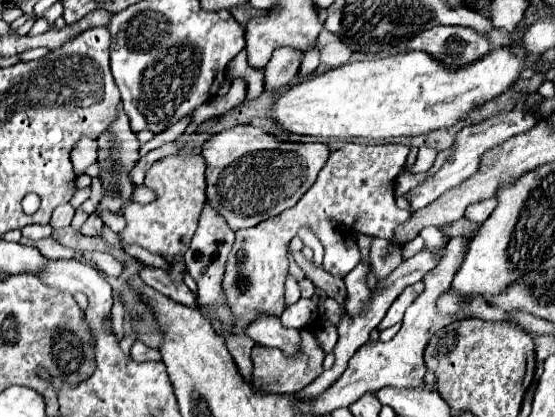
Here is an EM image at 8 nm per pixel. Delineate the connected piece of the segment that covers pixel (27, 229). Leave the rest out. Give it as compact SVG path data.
M25 225L21 229L21 235L31 239L31 241L37 241L37 239L43 239L43 237L51 237L51 231L53 231L51 225Z

